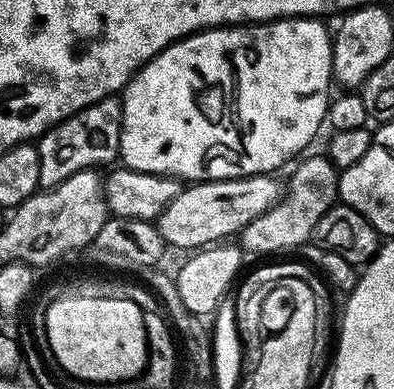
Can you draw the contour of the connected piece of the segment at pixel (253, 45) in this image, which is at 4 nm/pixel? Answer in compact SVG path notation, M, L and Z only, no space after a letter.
M290 16L287 20L266 20L264 24L224 24L222 28L204 28L202 32L194 32L192 36L187 36L183 40L178 40L169 45L165 50L161 50L156 54L148 64L143 65L129 83L123 87L121 93L121 142L119 143L118 159L121 161L122 167L132 168L138 172L145 174L157 174L158 176L172 176L180 182L198 182L201 180L228 180L229 178L239 178L241 176L262 176L266 174L275 174L280 170L282 164L290 165L300 154L306 153L311 143L315 140L315 135L319 132L319 127L324 127L327 119L327 108L331 105L333 99L333 77L331 67L333 66L333 50L331 49L331 41L333 39L332 29L326 28L322 19L314 16Z

